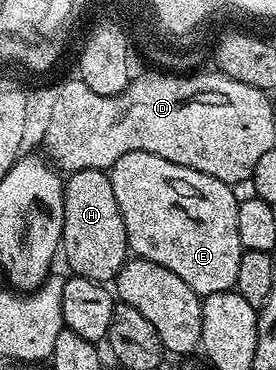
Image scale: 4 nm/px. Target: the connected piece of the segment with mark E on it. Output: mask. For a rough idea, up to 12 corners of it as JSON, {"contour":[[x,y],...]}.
{"contour":[[149,152],[109,173],[134,257],[235,289],[228,183]]}

